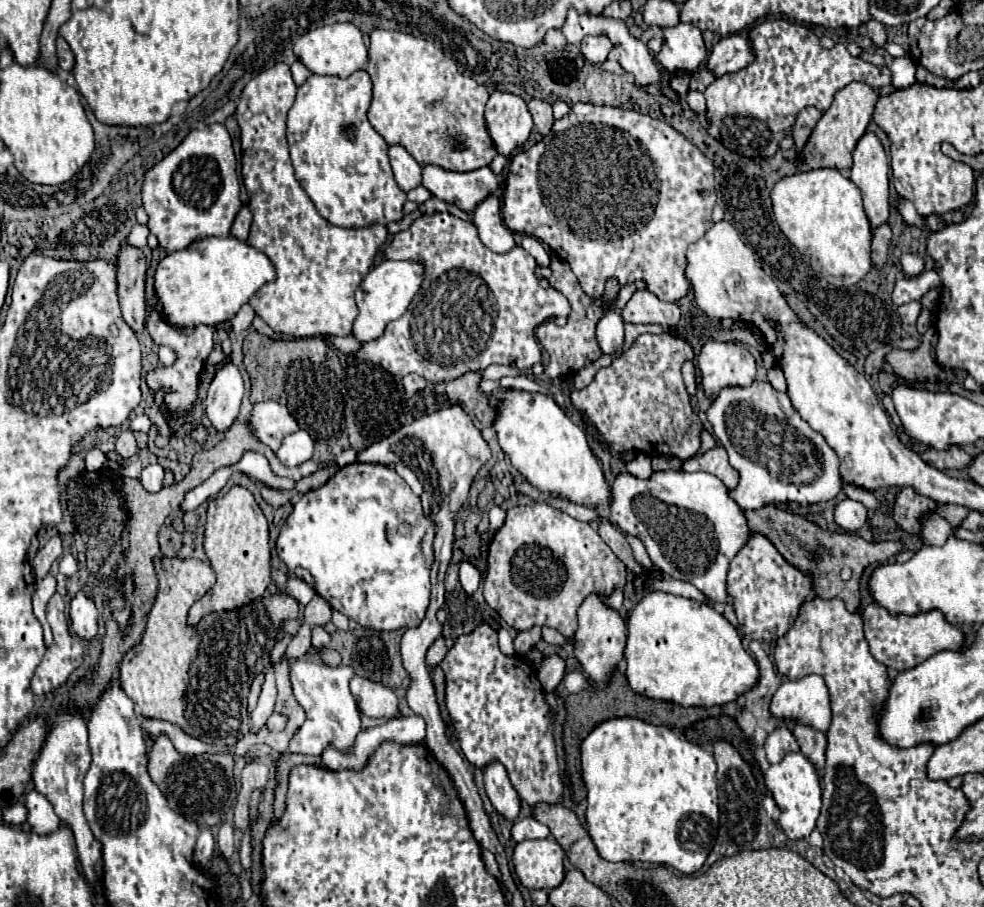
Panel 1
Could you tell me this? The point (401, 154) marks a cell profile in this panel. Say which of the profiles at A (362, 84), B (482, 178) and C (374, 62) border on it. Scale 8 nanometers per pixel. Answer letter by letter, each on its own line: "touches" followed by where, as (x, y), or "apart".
A: touches (393, 173)
B: touches (421, 175)
C: touches (408, 153)

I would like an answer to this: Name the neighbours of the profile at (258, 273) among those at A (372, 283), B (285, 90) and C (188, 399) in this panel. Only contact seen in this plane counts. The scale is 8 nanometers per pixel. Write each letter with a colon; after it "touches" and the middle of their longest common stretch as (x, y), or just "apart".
A: apart
B: touches (270, 263)
C: touches (181, 327)

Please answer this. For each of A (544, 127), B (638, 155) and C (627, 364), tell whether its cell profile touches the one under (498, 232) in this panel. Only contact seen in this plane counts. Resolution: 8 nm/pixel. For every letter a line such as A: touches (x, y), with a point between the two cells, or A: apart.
A: apart
B: touches (504, 220)
C: apart

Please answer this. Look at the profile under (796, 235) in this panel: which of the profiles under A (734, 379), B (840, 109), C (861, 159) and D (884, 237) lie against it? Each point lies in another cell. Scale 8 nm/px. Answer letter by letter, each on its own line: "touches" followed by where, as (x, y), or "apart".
A: apart
B: touches (824, 167)
C: touches (861, 200)
D: touches (871, 248)

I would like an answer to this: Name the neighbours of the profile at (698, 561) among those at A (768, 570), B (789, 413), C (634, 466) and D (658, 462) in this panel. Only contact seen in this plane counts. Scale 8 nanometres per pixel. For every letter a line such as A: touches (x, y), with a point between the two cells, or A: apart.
A: touches (729, 567)
B: touches (734, 500)
C: touches (639, 476)
D: touches (667, 469)

